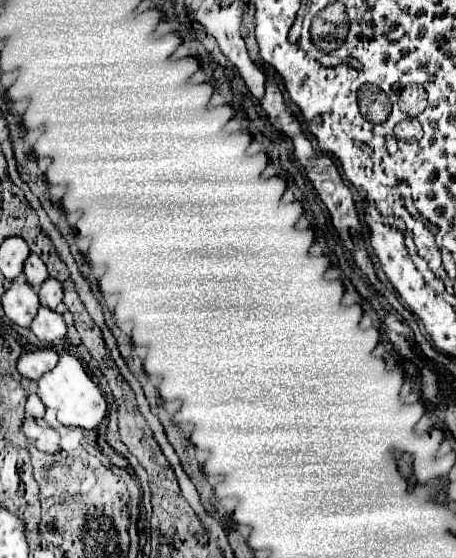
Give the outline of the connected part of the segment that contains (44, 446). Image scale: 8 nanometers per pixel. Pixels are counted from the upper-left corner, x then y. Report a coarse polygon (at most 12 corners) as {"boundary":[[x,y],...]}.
{"boundary":[[34,418],[22,422],[22,434],[42,452],[58,452],[60,436],[38,426]]}

